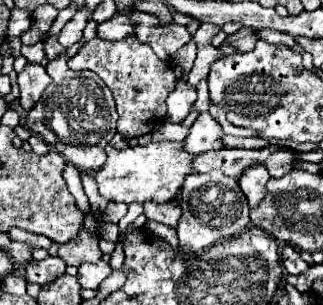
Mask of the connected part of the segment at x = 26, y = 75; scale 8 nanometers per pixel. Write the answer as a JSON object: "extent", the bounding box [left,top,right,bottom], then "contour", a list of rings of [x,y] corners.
{"extent":[18,64,52,112],"contour":[[[26,64],[24,72],[18,74],[18,86],[20,86],[20,104],[28,112],[32,106],[42,98],[42,92],[48,88],[52,78],[46,74],[44,66],[40,64]]]}

